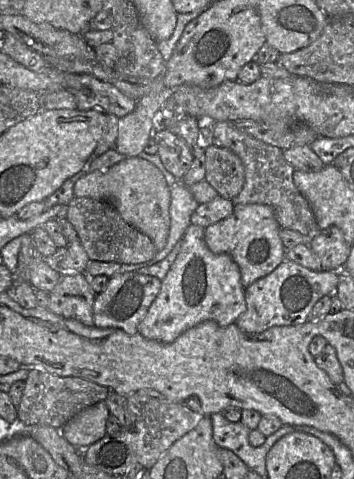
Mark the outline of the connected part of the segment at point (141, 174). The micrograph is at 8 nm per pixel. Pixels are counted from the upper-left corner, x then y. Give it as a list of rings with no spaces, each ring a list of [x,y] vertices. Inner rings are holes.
[[[127,157],[107,170],[89,171],[74,184],[75,197],[110,202],[130,226],[148,236],[157,252],[166,245],[170,229],[170,187],[161,171],[140,157]]]

